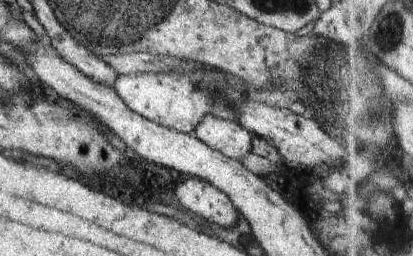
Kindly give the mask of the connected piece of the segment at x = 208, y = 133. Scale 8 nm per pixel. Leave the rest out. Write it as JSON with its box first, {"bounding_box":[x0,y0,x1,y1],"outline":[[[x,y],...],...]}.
{"bounding_box":[193,114,253,161],"outline":[[[205,114],[193,133],[211,149],[234,160],[240,161],[252,149],[253,136],[243,126],[213,114]]]}

